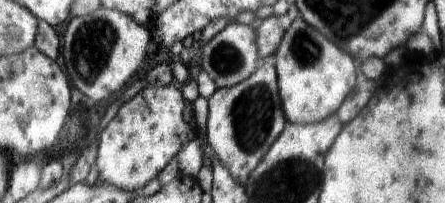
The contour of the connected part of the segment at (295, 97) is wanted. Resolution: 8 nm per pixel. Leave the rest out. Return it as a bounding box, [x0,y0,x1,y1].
[275,16,356,125]

